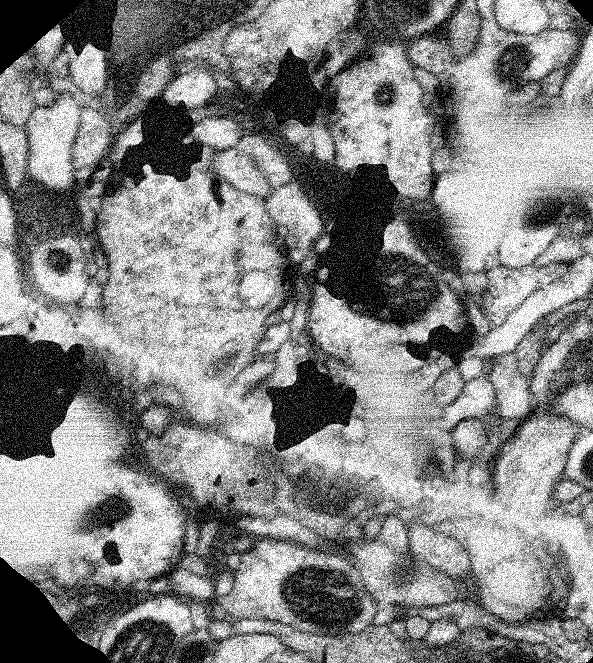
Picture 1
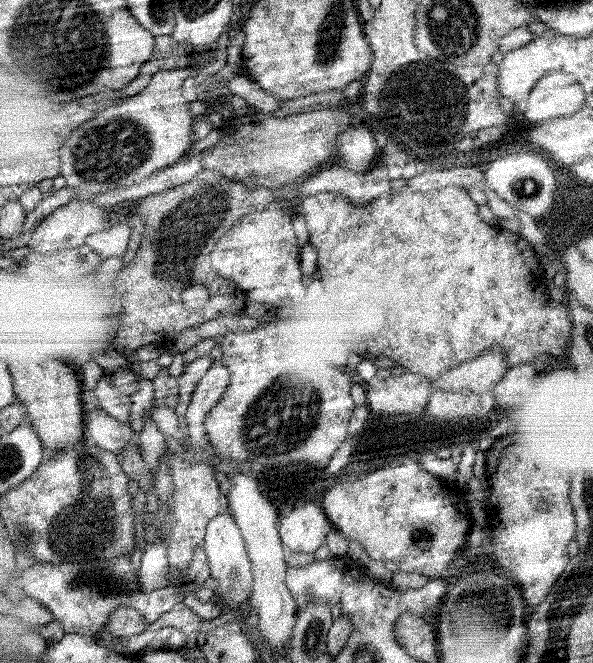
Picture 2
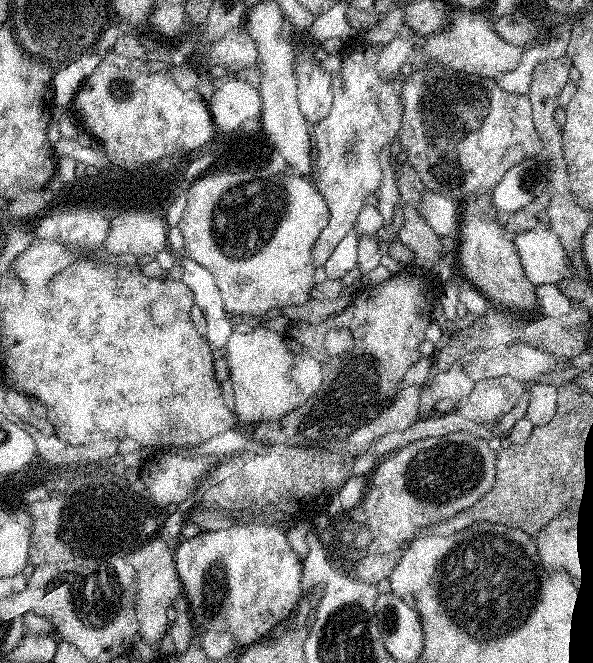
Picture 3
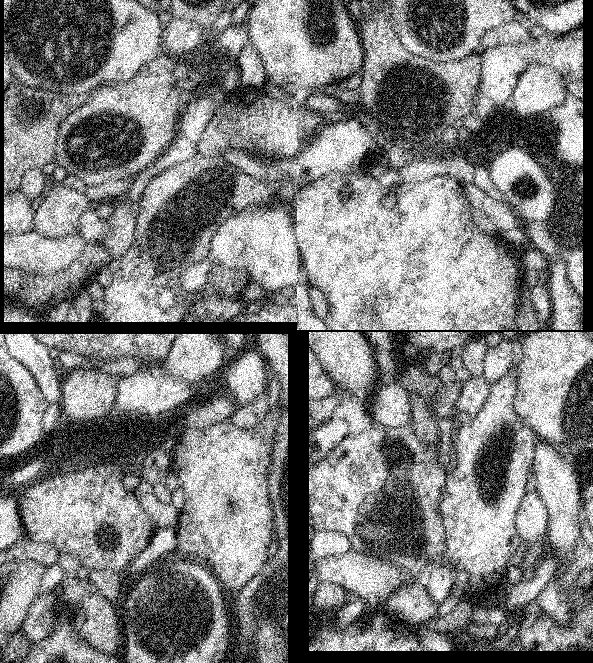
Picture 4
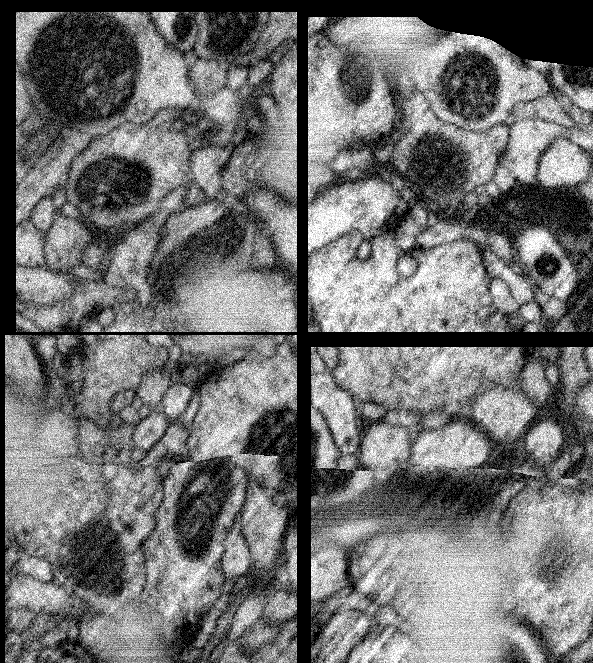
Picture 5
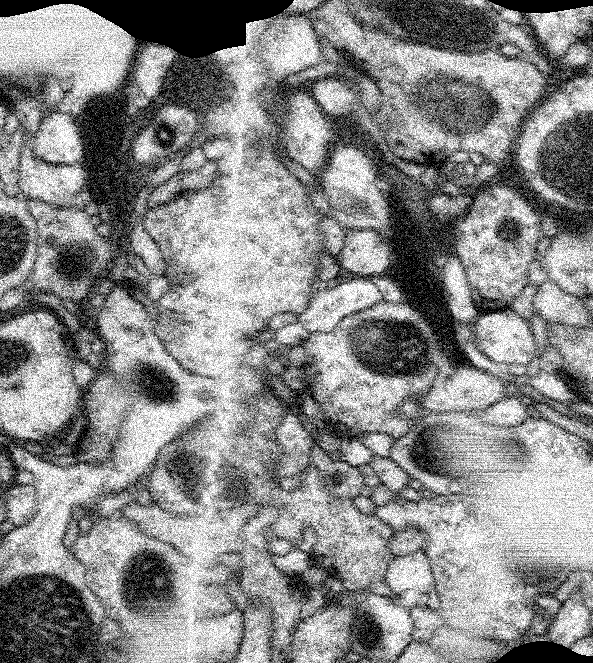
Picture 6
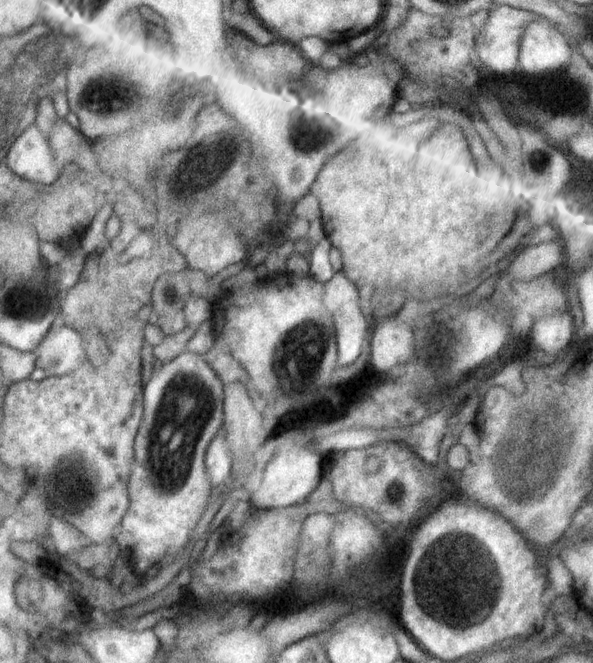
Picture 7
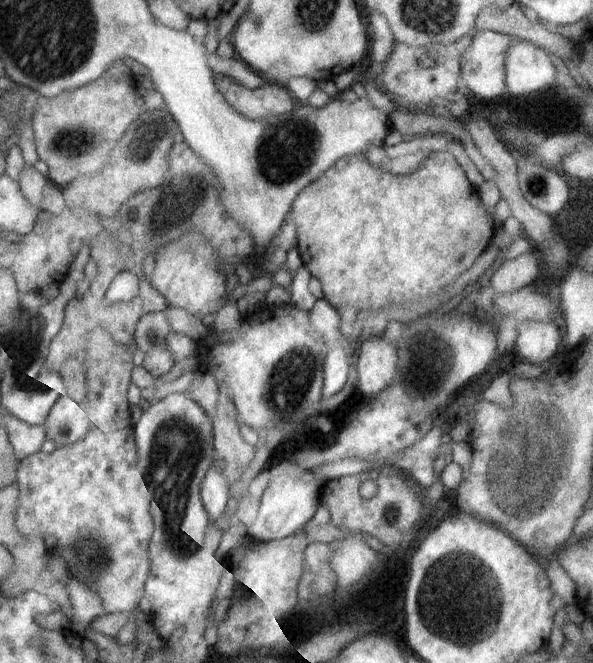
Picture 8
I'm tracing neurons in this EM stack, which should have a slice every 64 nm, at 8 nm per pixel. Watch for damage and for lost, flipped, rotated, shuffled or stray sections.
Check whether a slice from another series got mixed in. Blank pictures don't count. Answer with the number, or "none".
none

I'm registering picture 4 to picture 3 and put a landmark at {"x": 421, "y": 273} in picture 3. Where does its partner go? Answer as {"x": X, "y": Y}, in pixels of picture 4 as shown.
{"x": 420, "y": 352}

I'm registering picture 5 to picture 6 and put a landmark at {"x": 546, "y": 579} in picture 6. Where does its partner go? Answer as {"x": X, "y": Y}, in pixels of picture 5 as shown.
{"x": 66, "y": 567}

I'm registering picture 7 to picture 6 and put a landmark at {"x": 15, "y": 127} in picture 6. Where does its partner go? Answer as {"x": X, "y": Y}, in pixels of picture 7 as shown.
{"x": 563, "y": 10}

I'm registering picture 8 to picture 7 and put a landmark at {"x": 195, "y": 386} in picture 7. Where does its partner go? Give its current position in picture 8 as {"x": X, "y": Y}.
{"x": 185, "y": 425}

